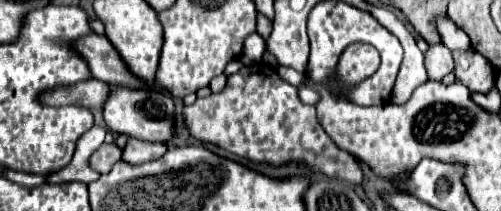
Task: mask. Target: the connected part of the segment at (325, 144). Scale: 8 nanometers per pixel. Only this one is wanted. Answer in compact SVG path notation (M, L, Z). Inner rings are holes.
M242 66L236 74L228 76L226 88L220 94L210 94L208 98L196 100L192 106L184 108L184 126L188 128L190 136L214 144L222 150L228 150L240 158L248 158L258 164L270 164L270 166L282 166L282 164L304 164L312 172L320 172L328 178L338 178L350 184L362 184L362 168L350 152L340 150L330 136L324 132L316 118L316 108L302 104L298 98L298 90L292 88L288 82L284 82L276 68L272 66Z

